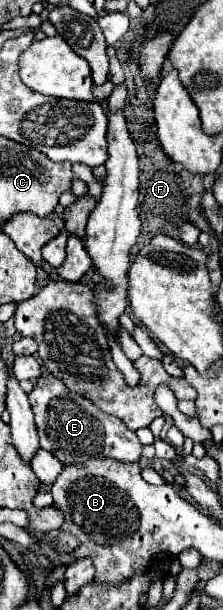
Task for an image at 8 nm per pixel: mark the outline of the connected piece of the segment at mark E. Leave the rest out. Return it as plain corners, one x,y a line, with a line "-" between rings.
51,373
37,379
29,401
35,413
41,449
53,453
61,461
61,465
79,465
95,457
109,457
129,463
141,459
143,445
139,443
137,435
123,425
121,419
103,413
83,395
69,391
65,383
61,383

